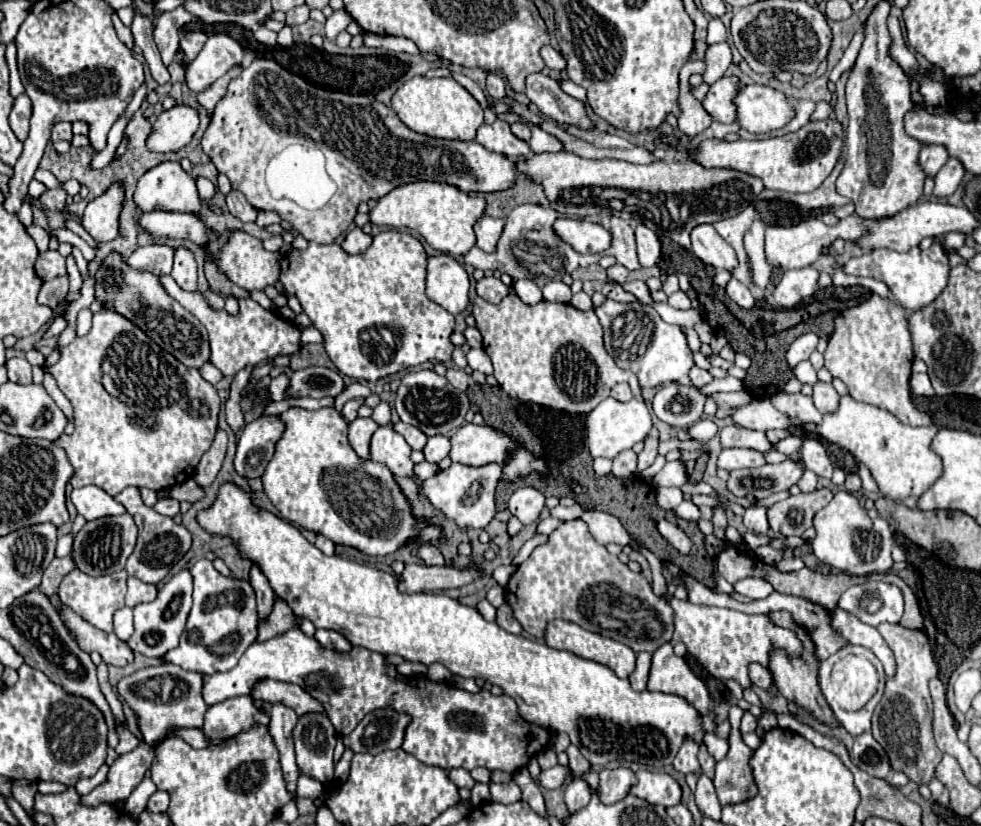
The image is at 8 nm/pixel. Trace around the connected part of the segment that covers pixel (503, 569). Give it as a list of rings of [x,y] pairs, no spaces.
[[[503,564],[503,566],[499,566],[499,568],[493,572],[493,578],[495,578],[497,584],[501,584],[501,586],[505,588],[513,572],[515,572],[515,566],[507,566],[507,564]]]

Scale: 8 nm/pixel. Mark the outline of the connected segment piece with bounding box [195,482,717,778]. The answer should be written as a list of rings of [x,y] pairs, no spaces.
[[[223,482],[219,486],[215,502],[209,508],[199,510],[195,518],[205,532],[213,536],[231,538],[239,554],[251,564],[259,566],[259,570],[269,580],[269,586],[275,590],[275,596],[285,600],[295,616],[309,618],[315,628],[335,630],[345,636],[353,646],[363,646],[379,654],[397,654],[405,660],[423,662],[427,666],[439,662],[445,664],[445,668],[453,676],[483,678],[485,682],[503,688],[503,692],[515,700],[523,720],[541,724],[543,728],[565,732],[571,738],[571,744],[581,750],[581,754],[591,762],[591,766],[605,766],[613,760],[627,760],[647,764],[659,770],[673,762],[683,736],[691,736],[701,746],[701,774],[713,778],[715,760],[713,756],[709,756],[703,744],[703,730],[715,732],[717,728],[713,712],[699,716],[691,704],[673,694],[649,690],[635,692],[629,686],[629,680],[621,680],[611,668],[565,650],[555,650],[543,642],[527,640],[525,636],[505,632],[503,628],[499,628],[497,622],[487,622],[475,608],[469,608],[449,596],[431,592],[401,594],[395,588],[393,574],[341,556],[325,556],[321,550],[317,550],[311,542],[303,538],[297,526],[281,520],[269,510],[259,508],[253,500],[253,494],[237,486],[235,482]]]

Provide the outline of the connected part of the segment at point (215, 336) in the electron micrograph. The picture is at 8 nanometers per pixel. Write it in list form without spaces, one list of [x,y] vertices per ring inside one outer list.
[[[161,276],[161,286],[169,296],[173,296],[185,310],[189,310],[209,332],[211,340],[211,364],[215,364],[225,376],[235,376],[245,366],[267,362],[275,356],[293,356],[301,350],[301,328],[295,322],[285,320],[279,312],[267,310],[253,302],[251,298],[239,298],[237,316],[227,314],[227,310],[215,310],[207,304],[205,296],[199,292],[185,292],[171,276]]]

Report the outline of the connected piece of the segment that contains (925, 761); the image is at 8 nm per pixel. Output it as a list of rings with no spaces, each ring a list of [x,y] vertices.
[[[883,622],[877,626],[879,634],[893,650],[897,670],[893,678],[885,682],[885,694],[879,708],[873,712],[871,732],[873,738],[885,748],[893,772],[903,772],[911,782],[929,784],[935,778],[935,768],[941,762],[943,752],[933,740],[933,700],[929,694],[929,680],[937,676],[937,664],[933,658],[933,646],[925,632],[909,630],[901,624]]]

